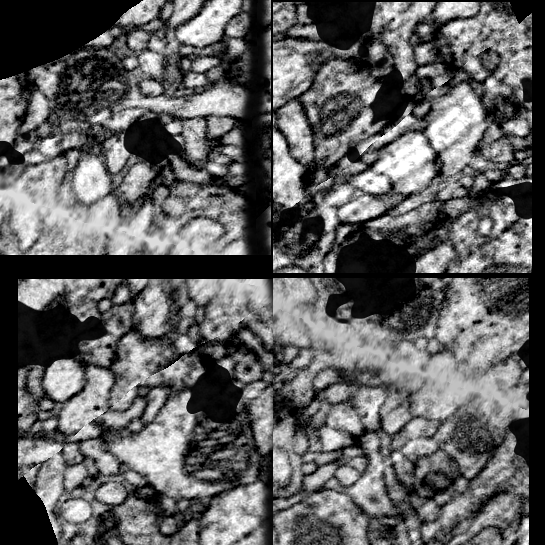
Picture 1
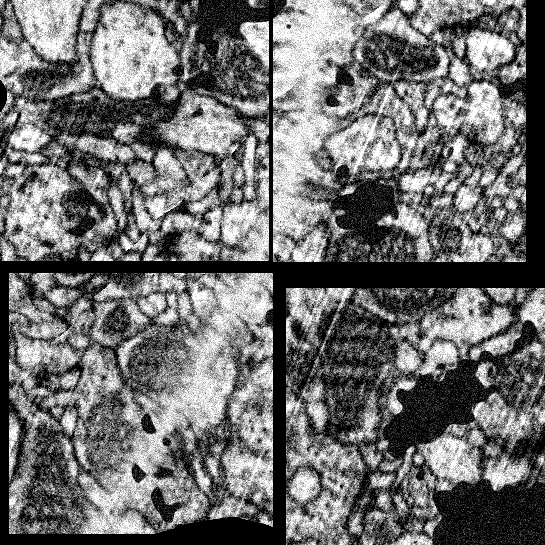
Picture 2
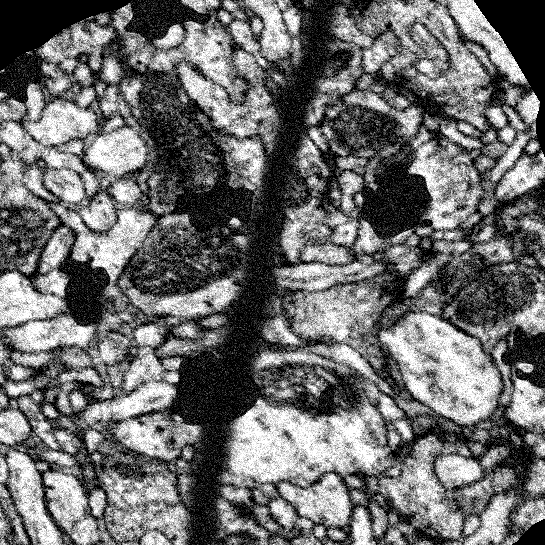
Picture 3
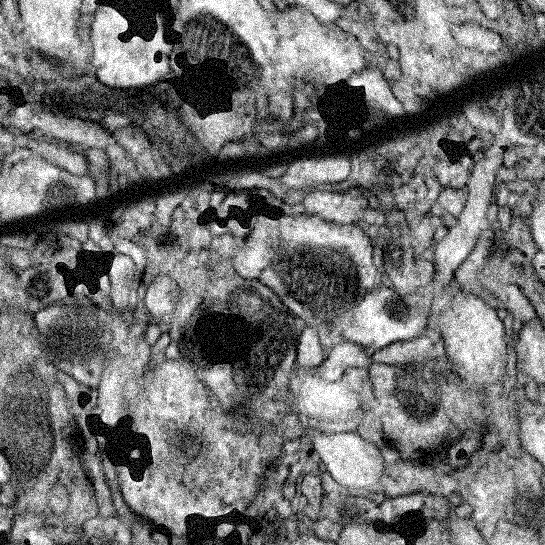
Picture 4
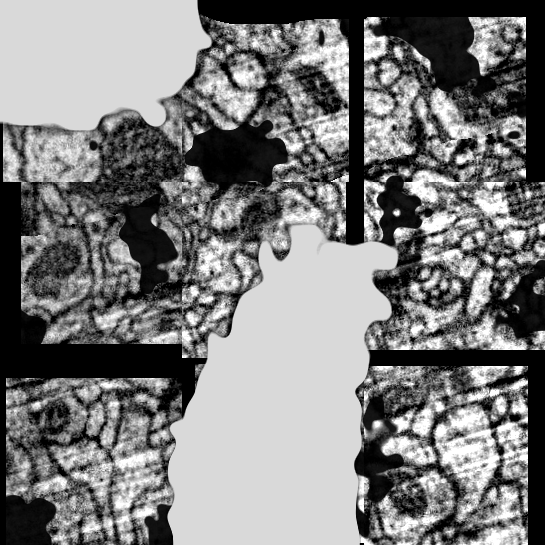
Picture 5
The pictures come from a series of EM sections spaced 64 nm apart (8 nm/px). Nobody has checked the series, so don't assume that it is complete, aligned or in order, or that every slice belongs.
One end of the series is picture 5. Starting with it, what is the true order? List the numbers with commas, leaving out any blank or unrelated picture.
5, 1, 4, 2, 3

